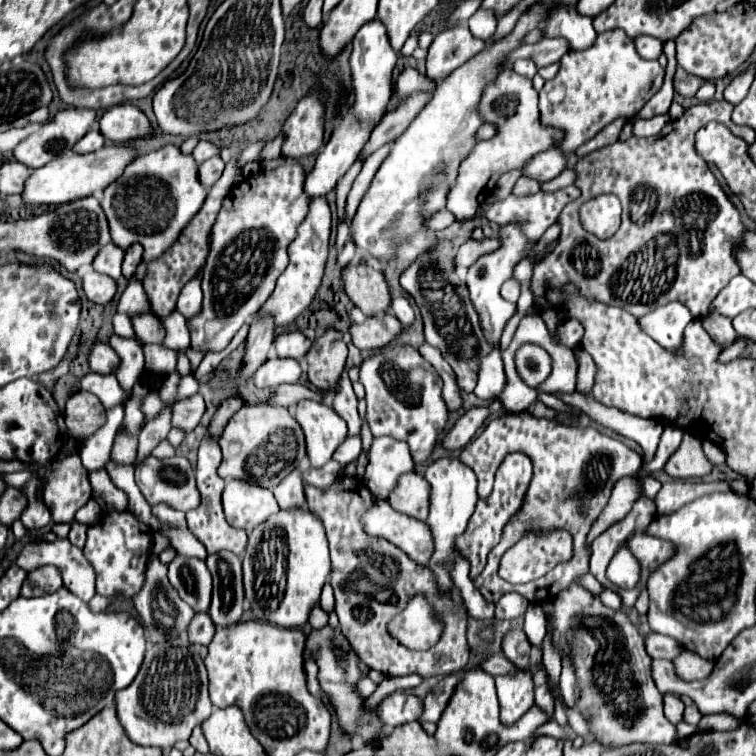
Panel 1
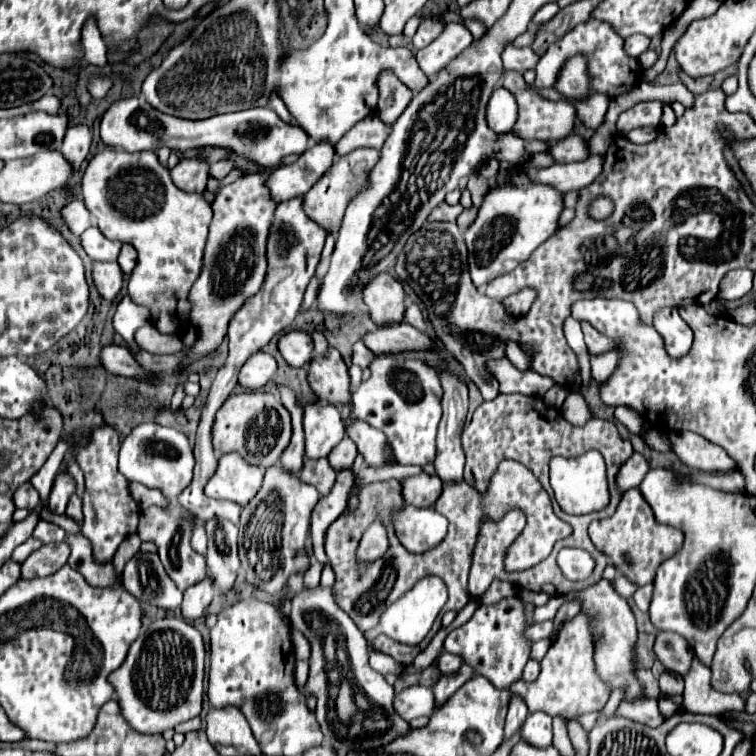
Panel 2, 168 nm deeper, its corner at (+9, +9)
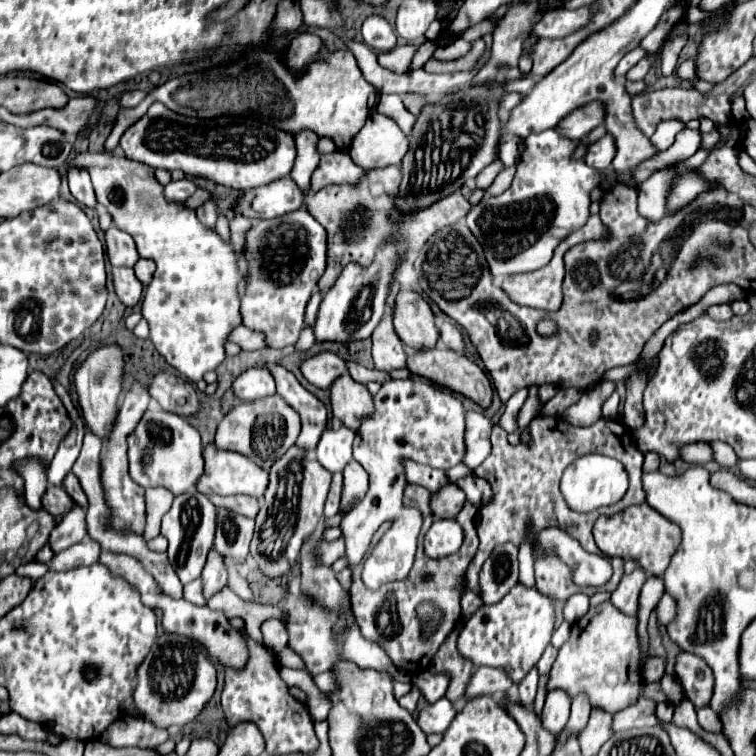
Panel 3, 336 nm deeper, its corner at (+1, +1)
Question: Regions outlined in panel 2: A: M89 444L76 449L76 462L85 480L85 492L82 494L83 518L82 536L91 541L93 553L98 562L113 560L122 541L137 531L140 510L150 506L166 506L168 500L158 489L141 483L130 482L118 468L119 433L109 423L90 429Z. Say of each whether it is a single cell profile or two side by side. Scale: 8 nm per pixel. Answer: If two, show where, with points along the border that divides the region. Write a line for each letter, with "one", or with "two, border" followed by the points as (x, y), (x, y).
A: two, border (130, 482), (129, 491), (132, 499), (140, 509)

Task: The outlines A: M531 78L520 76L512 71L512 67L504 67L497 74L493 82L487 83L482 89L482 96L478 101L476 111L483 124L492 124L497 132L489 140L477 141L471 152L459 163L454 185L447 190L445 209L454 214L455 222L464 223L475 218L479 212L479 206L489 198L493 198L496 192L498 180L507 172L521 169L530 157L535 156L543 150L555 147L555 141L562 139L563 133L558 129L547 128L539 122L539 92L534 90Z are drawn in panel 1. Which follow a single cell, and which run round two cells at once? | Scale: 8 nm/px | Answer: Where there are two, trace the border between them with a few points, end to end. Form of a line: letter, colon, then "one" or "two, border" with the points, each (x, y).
A: one

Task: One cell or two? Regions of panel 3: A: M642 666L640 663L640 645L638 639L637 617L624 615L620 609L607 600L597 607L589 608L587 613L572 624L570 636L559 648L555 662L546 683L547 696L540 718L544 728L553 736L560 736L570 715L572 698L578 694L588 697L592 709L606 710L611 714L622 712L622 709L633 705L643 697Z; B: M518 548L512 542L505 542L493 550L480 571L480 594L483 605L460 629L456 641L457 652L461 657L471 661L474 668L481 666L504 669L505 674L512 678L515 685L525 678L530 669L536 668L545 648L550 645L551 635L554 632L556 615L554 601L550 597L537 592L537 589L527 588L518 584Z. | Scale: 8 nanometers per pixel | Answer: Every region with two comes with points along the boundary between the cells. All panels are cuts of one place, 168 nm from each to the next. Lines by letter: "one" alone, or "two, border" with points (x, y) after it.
A: two, border (547, 691), (549, 689), (561, 688), (571, 698)
B: two, border (518, 584), (496, 602), (483, 604)

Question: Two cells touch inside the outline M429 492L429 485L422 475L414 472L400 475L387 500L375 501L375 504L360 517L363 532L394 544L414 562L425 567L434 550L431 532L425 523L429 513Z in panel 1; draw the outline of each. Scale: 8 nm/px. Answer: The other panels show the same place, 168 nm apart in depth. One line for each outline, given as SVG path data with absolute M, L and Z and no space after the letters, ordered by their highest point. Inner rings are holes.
M402 474L387 496L388 505L400 514L425 522L429 513L429 492L429 485L422 475Z
M387 500L375 501L360 517L361 528L368 536L388 541L422 567L433 554L433 539L425 522L400 514Z

